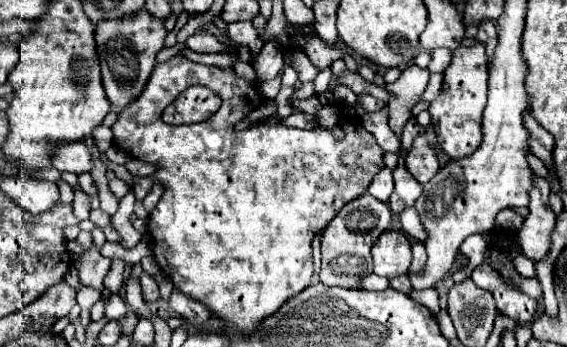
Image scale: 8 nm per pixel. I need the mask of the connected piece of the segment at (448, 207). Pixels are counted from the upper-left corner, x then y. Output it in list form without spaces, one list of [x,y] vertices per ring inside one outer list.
[[[482,144],[480,148],[456,162],[448,162],[430,182],[426,182],[422,196],[416,200],[416,210],[420,214],[420,222],[424,230],[428,232],[428,238],[424,242],[428,260],[426,266],[418,272],[410,272],[410,282],[414,290],[434,288],[438,280],[444,278],[444,274],[450,272],[454,258],[462,246],[462,242],[472,234],[484,234],[494,228],[496,214],[510,206],[528,206],[528,188],[530,188],[530,168],[518,168],[518,186],[524,188],[482,188],[482,172],[486,176],[492,174],[492,168],[488,168],[482,160]]]

